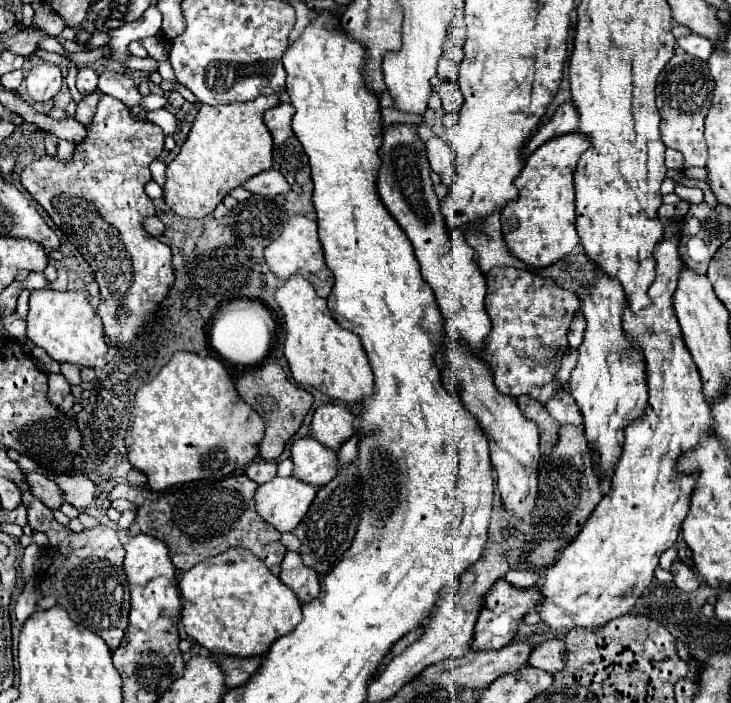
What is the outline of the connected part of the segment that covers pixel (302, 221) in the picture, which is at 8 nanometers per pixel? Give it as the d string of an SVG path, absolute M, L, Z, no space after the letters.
M294 214L286 228L282 230L282 234L276 238L276 242L272 242L266 250L264 250L264 258L268 268L280 276L280 278L288 278L290 274L302 274L306 276L314 290L318 292L318 296L328 298L330 290L332 290L332 274L324 262L324 250L320 246L320 238L318 238L318 230L316 230L316 220L306 218L304 214Z

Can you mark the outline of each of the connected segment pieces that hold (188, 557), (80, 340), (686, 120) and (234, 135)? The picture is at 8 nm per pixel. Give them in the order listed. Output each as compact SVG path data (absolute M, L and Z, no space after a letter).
M232 474L220 482L190 482L164 492L118 484L108 494L108 500L124 498L136 504L136 520L132 522L130 532L134 536L142 532L162 540L174 566L182 572L228 548L242 546L258 556L274 574L280 574L280 562L286 554L286 546L280 544L280 532L254 510L256 488L258 484L246 474Z
M32 290L30 312L26 316L28 338L44 348L56 362L72 362L78 366L102 368L106 364L108 342L102 320L80 290Z
M674 54L672 62L658 76L656 84L656 106L660 110L660 134L668 148L680 150L686 160L686 168L706 166L708 148L704 140L704 118L710 110L710 100L714 94L714 80L710 78L708 62L698 60L690 54Z
M270 94L242 104L202 104L198 108L182 150L166 170L164 200L178 216L204 218L212 214L228 190L272 168L272 134L264 124L264 112L278 106L280 98L280 94Z

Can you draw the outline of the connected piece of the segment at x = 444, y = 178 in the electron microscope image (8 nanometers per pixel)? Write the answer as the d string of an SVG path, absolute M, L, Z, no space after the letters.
M432 136L426 142L426 156L430 168L440 174L441 182L446 184L446 188L450 188L450 182L454 182L454 152L448 142L442 136Z

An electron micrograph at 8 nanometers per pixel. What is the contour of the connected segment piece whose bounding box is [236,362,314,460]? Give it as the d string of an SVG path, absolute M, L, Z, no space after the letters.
M268 362L258 370L250 370L250 372L242 374L236 382L236 390L248 406L252 406L262 418L266 418L266 434L258 446L258 454L264 460L276 460L282 454L286 442L300 428L308 410L312 408L312 400L314 400L312 394L306 392L304 388L292 384L278 362Z

